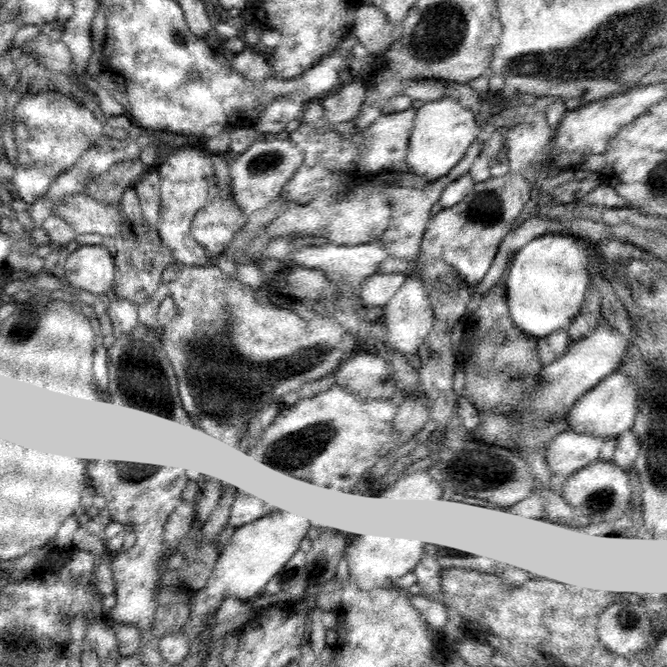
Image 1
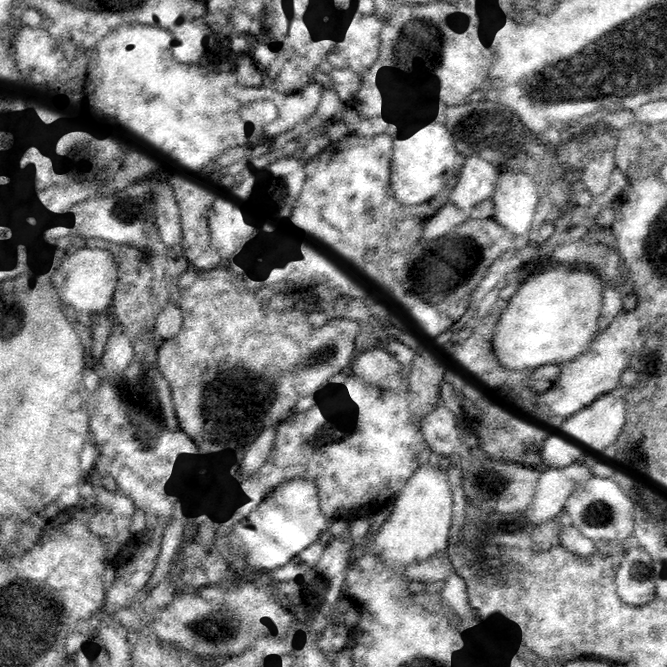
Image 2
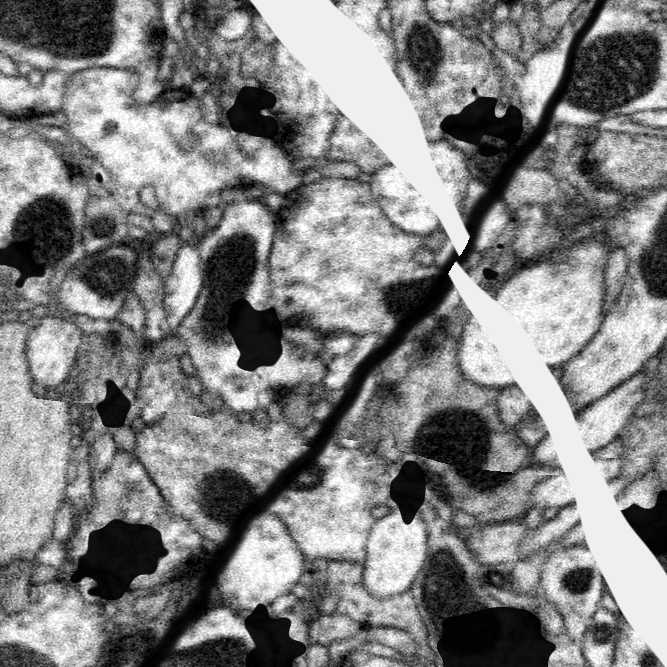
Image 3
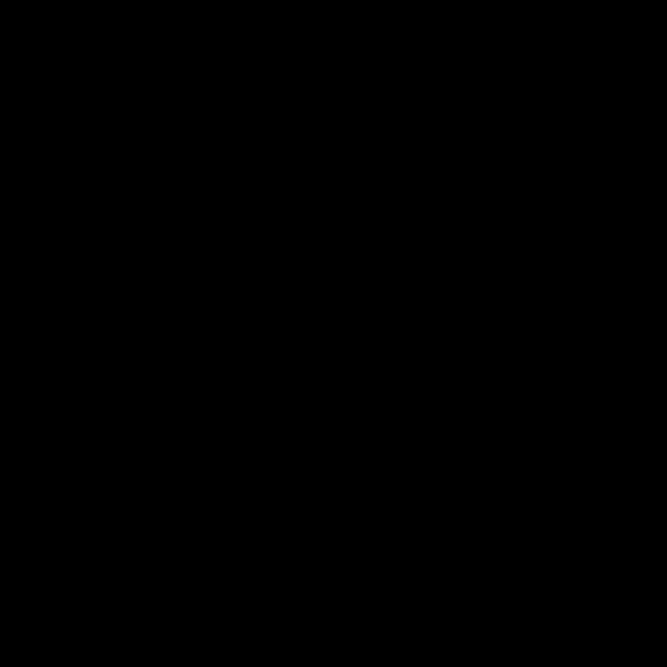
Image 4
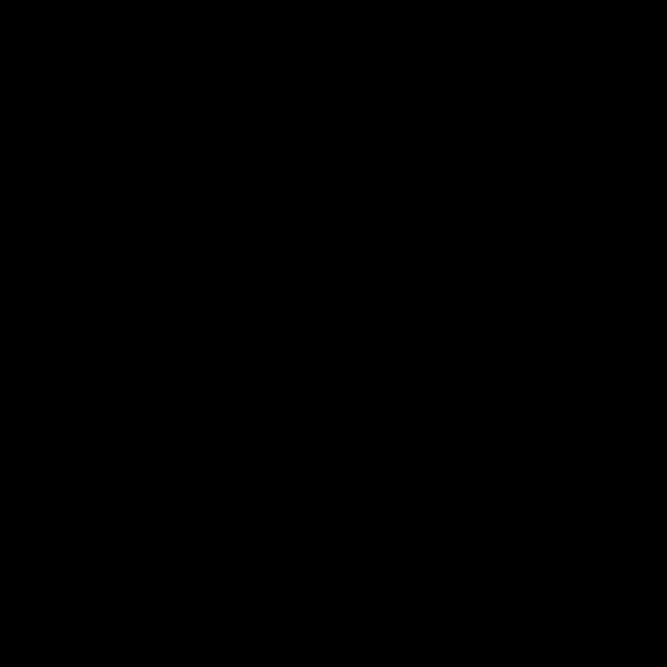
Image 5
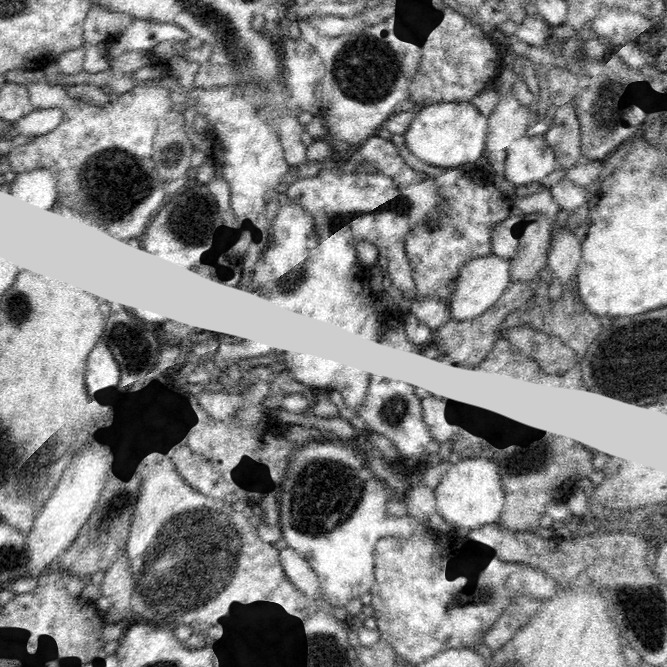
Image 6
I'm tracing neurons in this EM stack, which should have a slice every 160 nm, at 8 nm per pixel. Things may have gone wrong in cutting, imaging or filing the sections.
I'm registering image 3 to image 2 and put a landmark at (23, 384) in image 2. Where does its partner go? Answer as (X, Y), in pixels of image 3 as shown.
(7, 449)

